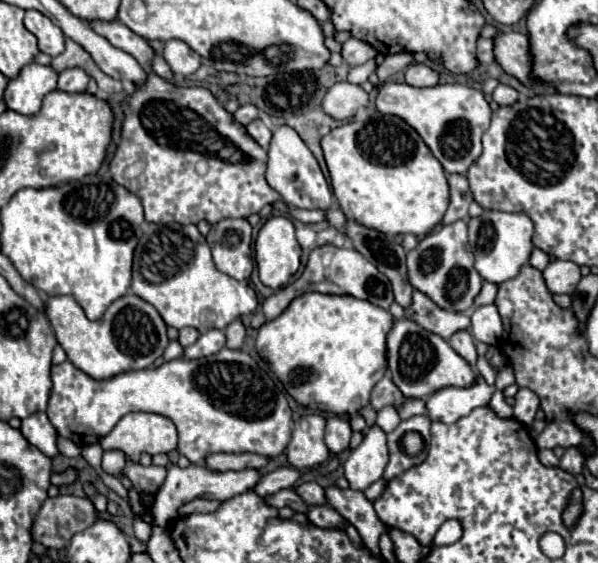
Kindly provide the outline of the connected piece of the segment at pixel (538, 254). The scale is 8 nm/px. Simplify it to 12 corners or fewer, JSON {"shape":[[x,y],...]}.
{"shape":[[533,249],[529,265],[543,271],[549,255],[541,249]]}

